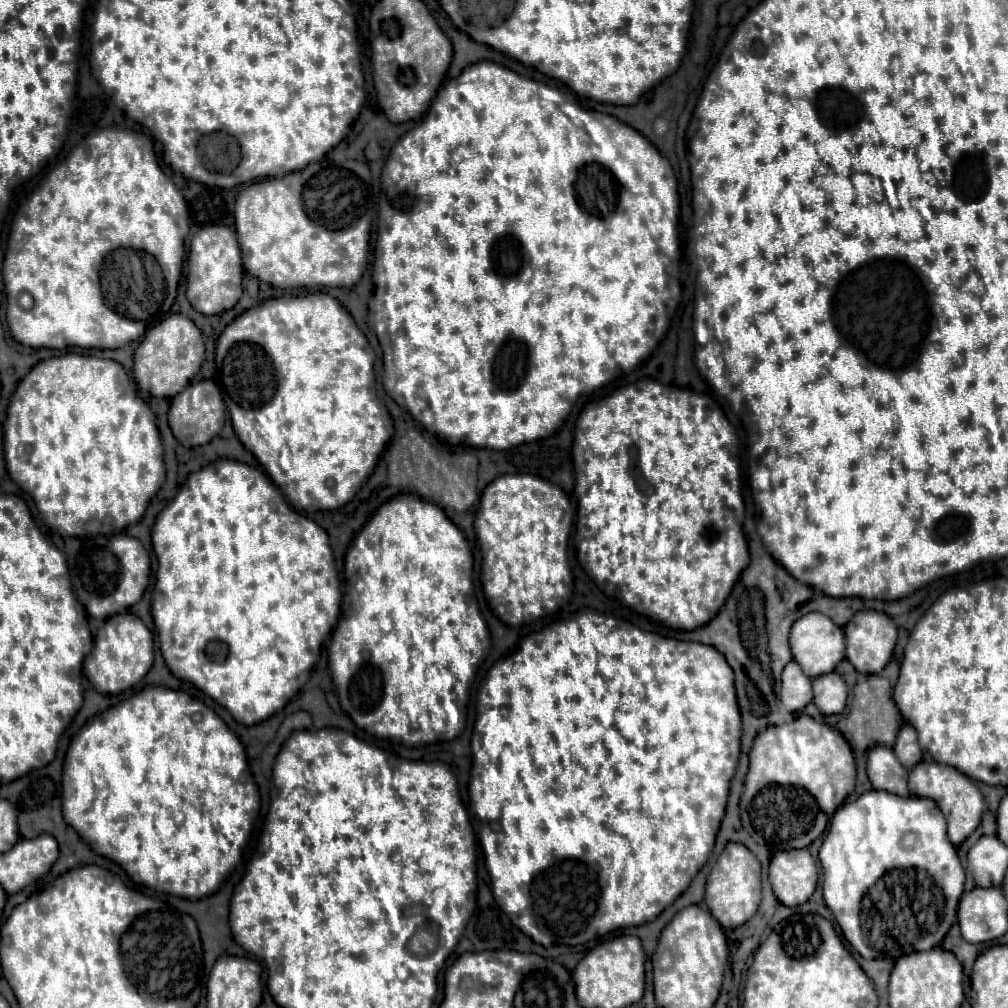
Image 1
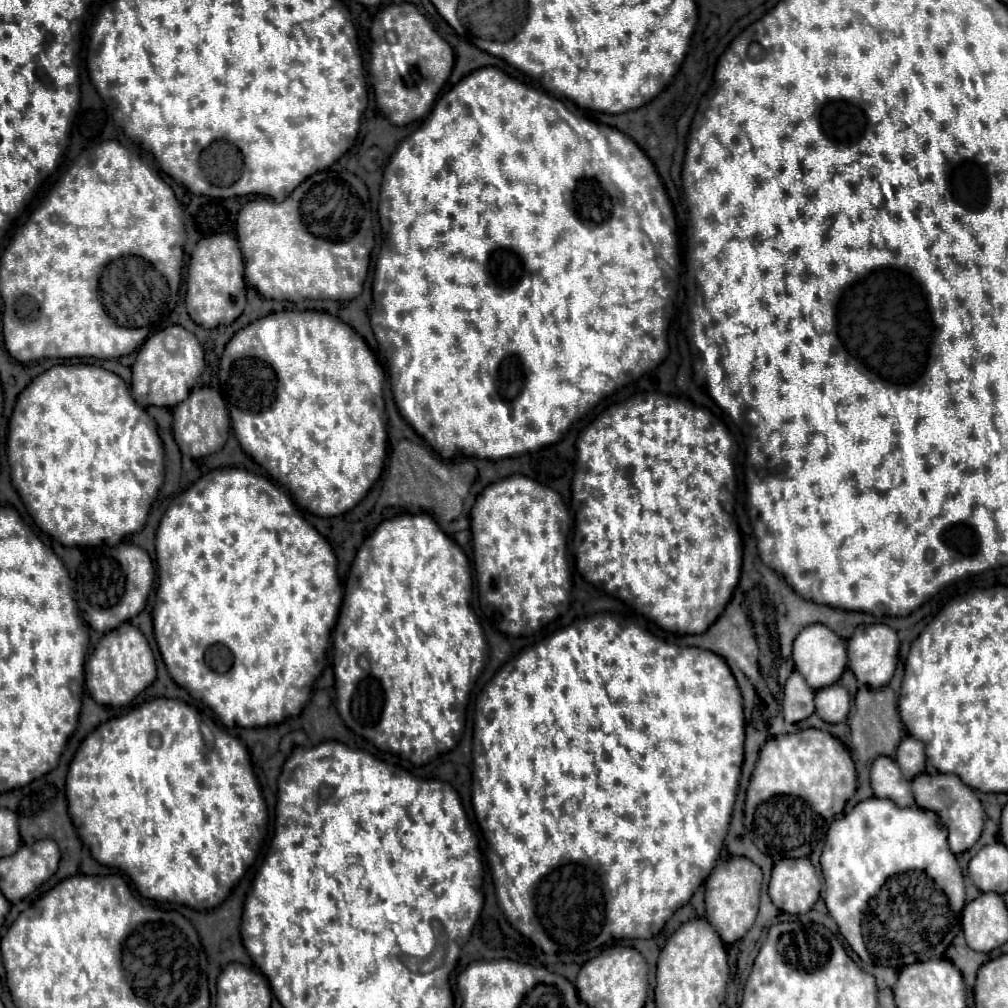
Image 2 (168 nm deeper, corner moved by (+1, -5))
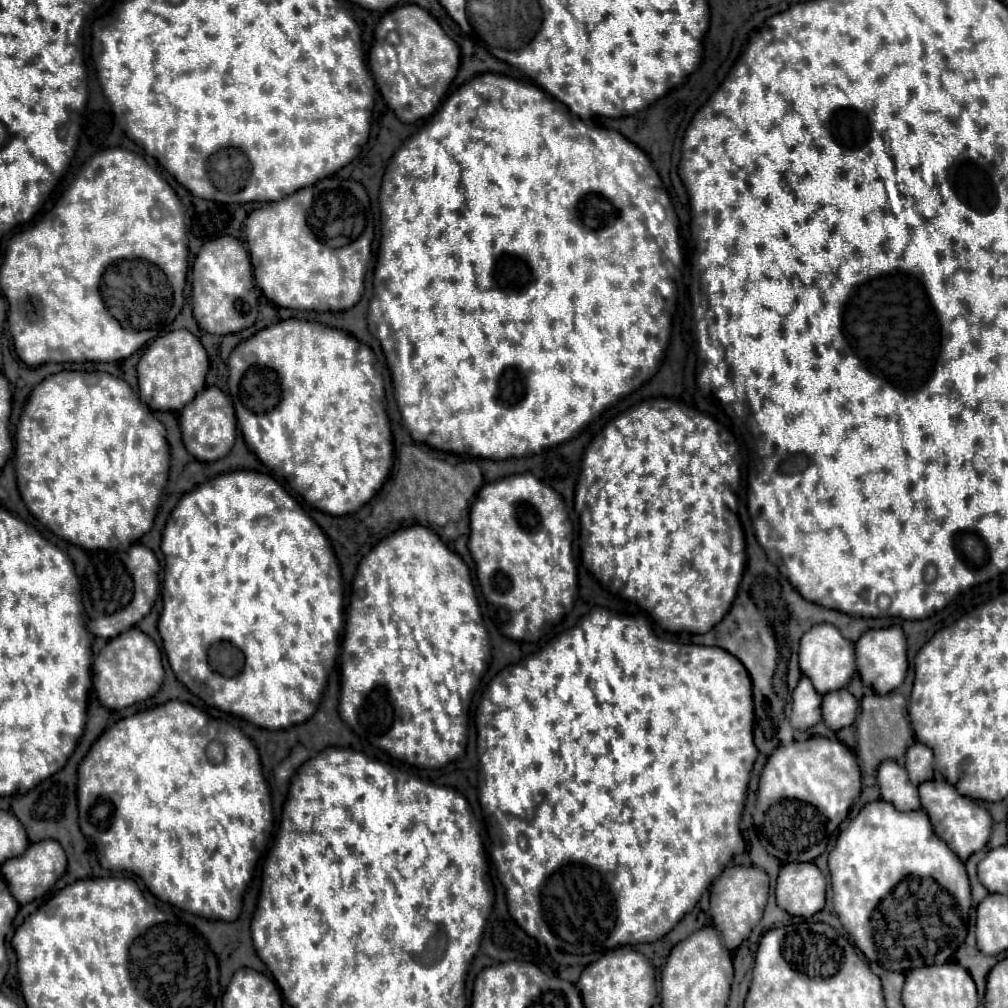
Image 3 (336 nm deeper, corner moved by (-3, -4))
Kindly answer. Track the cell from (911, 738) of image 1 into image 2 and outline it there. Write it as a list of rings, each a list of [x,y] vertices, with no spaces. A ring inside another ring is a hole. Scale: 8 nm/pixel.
[[[907,736],[901,740],[897,748],[897,760],[895,760],[903,772],[903,778],[911,782],[915,776],[925,772],[925,746],[913,736]]]

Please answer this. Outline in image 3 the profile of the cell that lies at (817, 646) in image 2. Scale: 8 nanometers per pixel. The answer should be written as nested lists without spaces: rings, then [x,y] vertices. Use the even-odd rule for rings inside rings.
[[[819,623],[813,625],[799,643],[799,667],[803,671],[803,675],[807,675],[815,689],[825,695],[829,691],[837,691],[841,687],[845,687],[851,679],[851,675],[855,673],[855,645],[851,641],[847,641],[837,627],[829,625],[829,623]]]

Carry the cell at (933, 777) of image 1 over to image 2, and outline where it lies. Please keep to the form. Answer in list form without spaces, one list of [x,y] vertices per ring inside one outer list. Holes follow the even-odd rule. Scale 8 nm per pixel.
[[[923,774],[923,776],[915,776],[913,784],[913,796],[919,808],[923,810],[931,810],[935,812],[941,822],[947,826],[949,830],[949,846],[953,854],[961,854],[969,848],[973,848],[981,836],[983,824],[985,824],[985,812],[983,806],[979,802],[979,798],[975,796],[975,792],[971,788],[967,788],[959,776],[955,774]]]

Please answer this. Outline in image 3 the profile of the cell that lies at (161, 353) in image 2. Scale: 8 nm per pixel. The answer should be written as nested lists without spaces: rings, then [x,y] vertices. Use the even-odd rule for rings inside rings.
[[[175,329],[157,337],[141,355],[137,363],[139,397],[149,409],[181,411],[197,391],[205,387],[205,375],[209,369],[207,353],[201,341],[187,329]]]

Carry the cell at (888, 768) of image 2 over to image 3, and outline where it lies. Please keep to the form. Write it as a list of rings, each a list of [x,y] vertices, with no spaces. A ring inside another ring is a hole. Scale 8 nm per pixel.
[[[883,761],[877,771],[877,785],[881,789],[881,799],[893,803],[899,811],[921,809],[917,787],[909,781],[905,767],[897,761]]]

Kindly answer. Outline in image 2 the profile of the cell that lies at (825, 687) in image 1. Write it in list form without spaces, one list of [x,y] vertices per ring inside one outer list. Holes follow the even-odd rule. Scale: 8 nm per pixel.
[[[831,684],[831,688],[821,688],[815,692],[815,712],[829,724],[845,722],[849,708],[851,708],[851,698],[849,692],[841,684]]]

